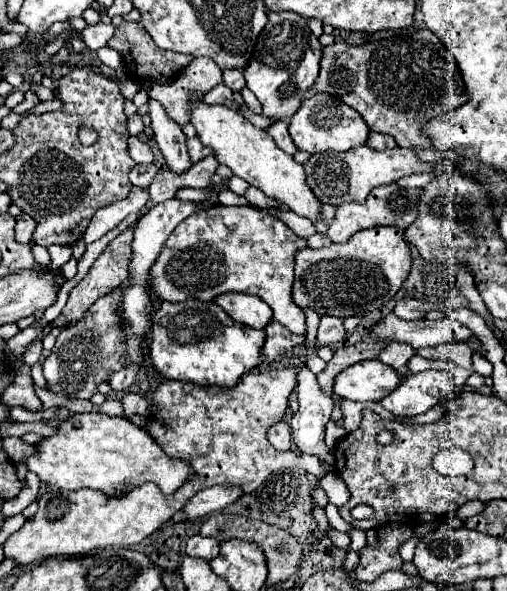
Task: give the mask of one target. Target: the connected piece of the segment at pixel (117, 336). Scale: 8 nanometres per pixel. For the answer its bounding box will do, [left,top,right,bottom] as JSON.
[43,288,123,398]

